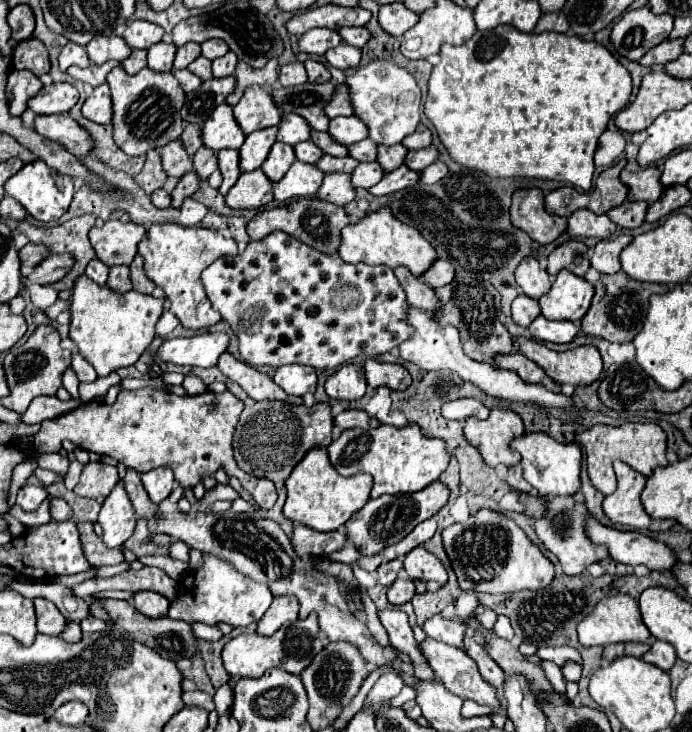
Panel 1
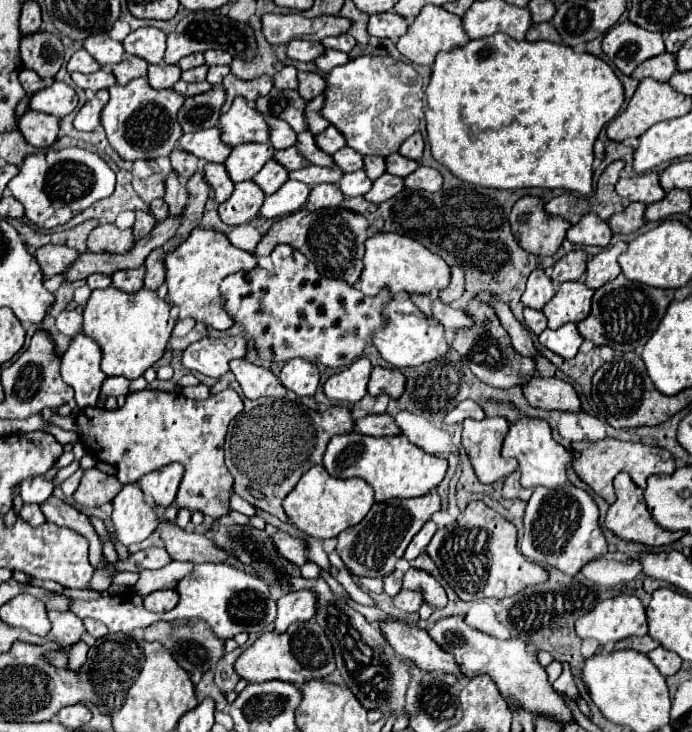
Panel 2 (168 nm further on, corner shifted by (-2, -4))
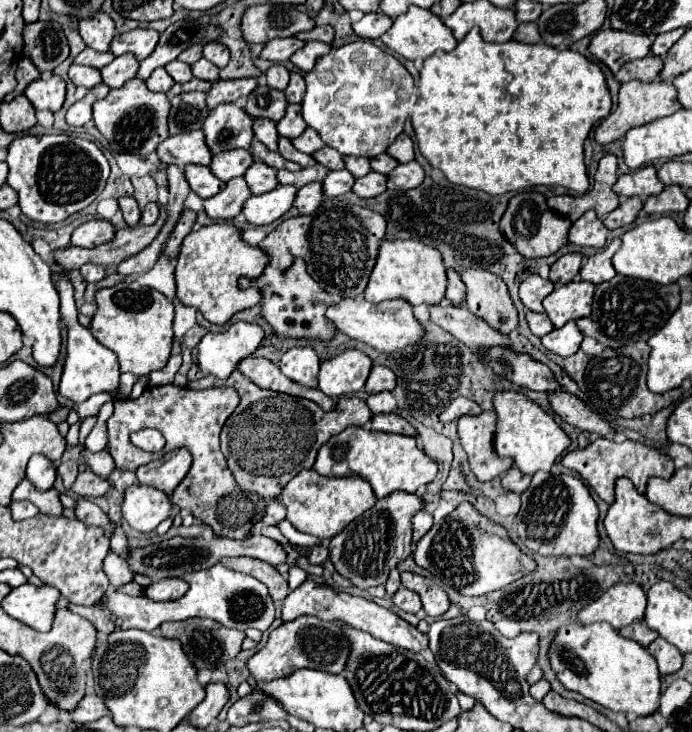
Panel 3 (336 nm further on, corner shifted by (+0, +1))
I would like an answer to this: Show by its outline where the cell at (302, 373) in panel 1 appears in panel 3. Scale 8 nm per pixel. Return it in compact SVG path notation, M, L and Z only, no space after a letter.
M312 347L290 349L290 353L282 355L278 367L288 379L292 379L304 387L318 387L320 359Z

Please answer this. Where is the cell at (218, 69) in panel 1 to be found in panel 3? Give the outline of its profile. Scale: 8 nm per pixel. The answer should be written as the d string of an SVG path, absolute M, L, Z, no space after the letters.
M204 57L192 65L194 77L204 79L204 81L216 81L216 79L218 79L218 71L220 71L220 69L218 69L214 63L210 63L208 59L204 59Z

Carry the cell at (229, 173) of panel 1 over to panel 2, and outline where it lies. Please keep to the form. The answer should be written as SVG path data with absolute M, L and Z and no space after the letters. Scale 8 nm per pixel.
M206 164L202 172L204 172L204 180L214 190L214 200L222 204L234 190L234 182L230 180L226 168L222 168L222 164Z

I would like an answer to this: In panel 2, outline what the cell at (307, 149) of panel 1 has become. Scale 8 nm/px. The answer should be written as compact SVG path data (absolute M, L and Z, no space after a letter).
M292 146L292 148L286 148L286 150L276 150L274 160L278 160L278 164L282 164L286 170L300 170L306 166L306 160L298 154L298 150Z

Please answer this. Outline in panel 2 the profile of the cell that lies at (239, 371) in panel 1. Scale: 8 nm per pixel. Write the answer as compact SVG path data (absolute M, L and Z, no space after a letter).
M232 360L230 370L234 372L244 396L250 400L262 396L282 398L288 394L288 390L282 386L278 376L274 376L268 368L260 368L246 360Z

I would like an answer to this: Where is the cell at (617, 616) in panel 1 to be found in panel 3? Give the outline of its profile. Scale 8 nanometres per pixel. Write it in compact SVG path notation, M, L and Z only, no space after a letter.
M636 583L614 585L600 599L578 613L578 623L610 623L616 631L624 625L640 623L646 611L646 593Z

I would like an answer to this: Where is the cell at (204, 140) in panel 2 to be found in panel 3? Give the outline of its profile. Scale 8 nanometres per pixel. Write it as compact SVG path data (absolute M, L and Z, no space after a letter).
M188 131L188 133L178 133L170 135L164 139L158 149L158 157L164 163L174 163L174 165L188 165L188 163L200 163L200 165L210 165L212 161L212 151L206 145L204 133L202 131Z

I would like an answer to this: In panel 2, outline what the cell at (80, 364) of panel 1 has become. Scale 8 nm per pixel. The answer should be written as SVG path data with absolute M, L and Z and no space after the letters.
M84 332L72 336L68 350L62 354L62 380L74 388L78 408L94 406L106 374L100 370L102 350L98 342L90 340Z

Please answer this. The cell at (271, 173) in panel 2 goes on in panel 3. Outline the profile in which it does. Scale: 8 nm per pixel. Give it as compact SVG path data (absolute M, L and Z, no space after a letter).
M256 159L256 161L248 167L248 171L244 173L244 179L246 179L252 195L268 193L268 191L272 191L272 189L278 185L276 169L268 167L268 165L262 163L260 159Z

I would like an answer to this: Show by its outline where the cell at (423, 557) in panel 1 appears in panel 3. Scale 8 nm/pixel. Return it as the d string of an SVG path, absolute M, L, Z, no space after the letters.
M404 571L402 573L402 585L406 589L412 589L420 595L422 599L422 605L426 609L428 615L432 617L438 617L442 613L446 613L448 609L448 595L438 587L434 585L428 577L422 577L422 575L416 575L416 573L410 573L410 571Z

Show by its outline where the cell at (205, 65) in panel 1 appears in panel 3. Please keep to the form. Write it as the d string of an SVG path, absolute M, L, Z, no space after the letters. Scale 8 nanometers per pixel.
M170 61L166 65L166 71L172 75L172 79L176 83L186 83L186 81L192 79L192 67L186 65L186 63L182 63L182 61Z

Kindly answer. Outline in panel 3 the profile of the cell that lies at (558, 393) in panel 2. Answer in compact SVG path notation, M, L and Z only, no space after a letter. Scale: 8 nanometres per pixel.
M552 391L552 393L548 393L548 401L550 401L552 409L566 423L580 427L582 431L592 431L602 437L606 437L612 431L610 423L606 423L600 415L590 411L590 407L586 403L582 403L576 395L572 395L568 391Z

